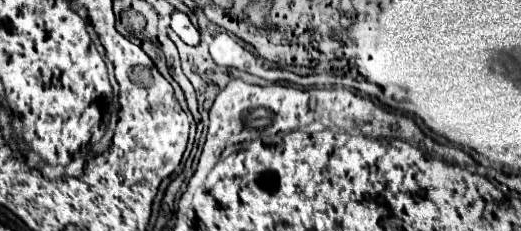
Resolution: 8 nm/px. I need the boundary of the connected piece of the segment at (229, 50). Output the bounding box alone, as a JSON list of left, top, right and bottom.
[209,32,309,86]

